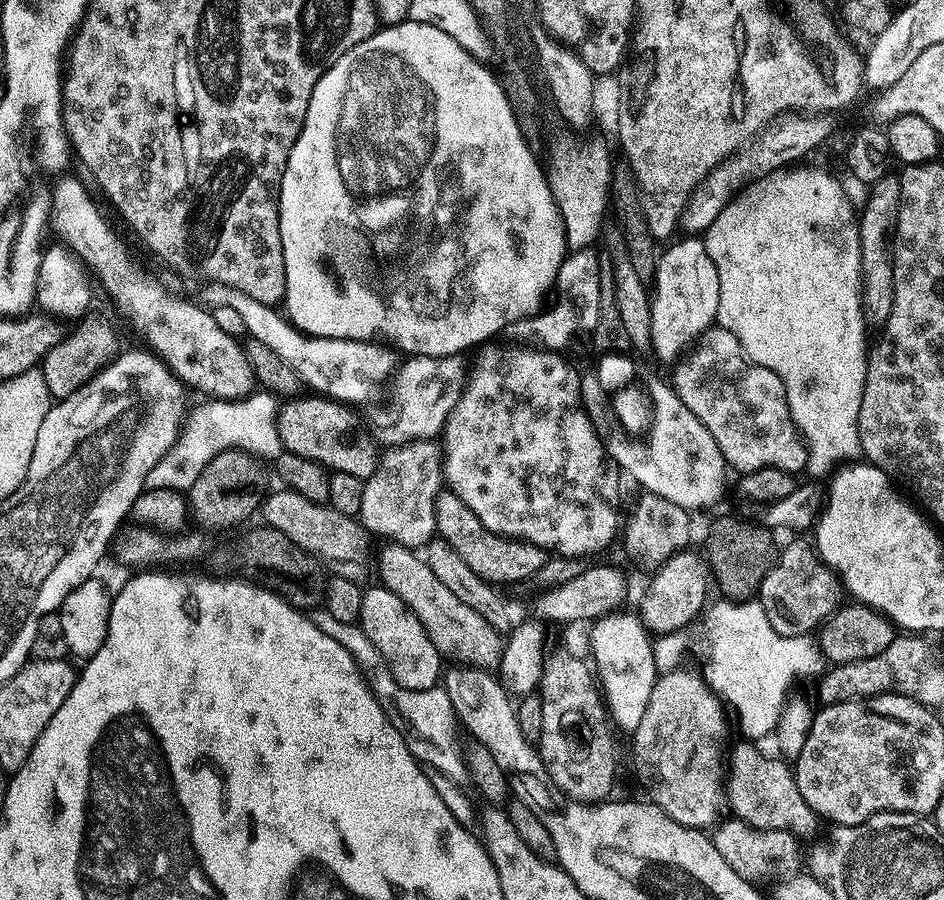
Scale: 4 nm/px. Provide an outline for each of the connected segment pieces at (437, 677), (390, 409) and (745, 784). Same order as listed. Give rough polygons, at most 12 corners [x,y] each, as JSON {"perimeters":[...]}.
{"perimeters":[[[367,589],[359,625],[410,690],[437,687],[442,657],[398,594]],[[408,356],[362,408],[380,446],[436,440],[460,356]],[[752,742],[730,752],[726,804],[805,838],[818,817],[793,769]]]}

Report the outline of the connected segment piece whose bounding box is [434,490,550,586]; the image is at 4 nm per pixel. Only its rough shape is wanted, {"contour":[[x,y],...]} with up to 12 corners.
{"contour":[[450,490],[434,502],[439,539],[497,586],[531,581],[550,557],[498,536]]}

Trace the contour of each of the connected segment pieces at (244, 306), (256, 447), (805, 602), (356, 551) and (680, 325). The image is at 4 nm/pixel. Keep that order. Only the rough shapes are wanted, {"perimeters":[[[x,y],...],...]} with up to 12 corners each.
{"perimeters":[[[225,284],[203,303],[233,307],[248,336],[311,391],[369,399],[397,367],[380,342],[322,339]],[[278,400],[203,401],[144,480],[184,492],[219,452],[285,451]],[[815,547],[779,549],[758,599],[783,636],[812,634],[841,607]],[[296,492],[263,497],[263,523],[331,575],[364,582],[359,519]],[[703,239],[659,255],[653,353],[675,361],[715,323],[721,286]]]}

